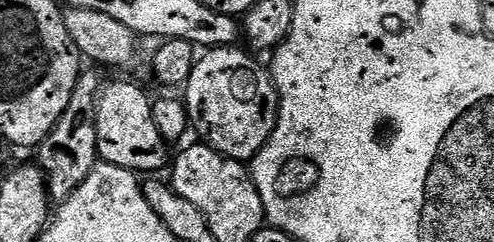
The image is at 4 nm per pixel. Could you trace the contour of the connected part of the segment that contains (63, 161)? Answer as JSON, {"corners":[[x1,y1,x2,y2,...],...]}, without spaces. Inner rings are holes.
{"corners":[[94,69,83,70,76,81,76,89,72,89,72,101,68,101,68,109,64,109,64,117,56,121,52,133,37,148,37,166,42,168,46,175,46,189,51,200,67,199,73,191,80,189,92,173,95,163,99,162,98,154,98,97,104,86,103,80,98,80]]}

